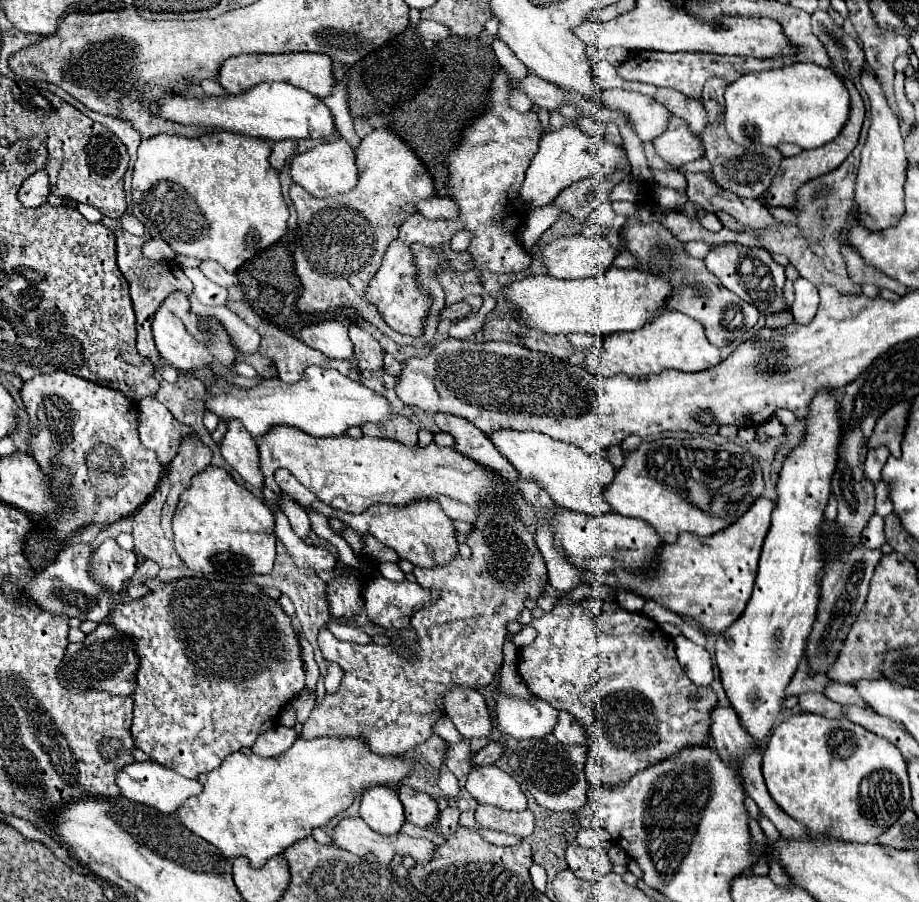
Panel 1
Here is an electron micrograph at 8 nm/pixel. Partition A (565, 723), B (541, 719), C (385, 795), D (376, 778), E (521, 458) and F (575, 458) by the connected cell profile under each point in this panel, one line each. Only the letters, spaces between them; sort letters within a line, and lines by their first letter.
A
B
C
D
E F

